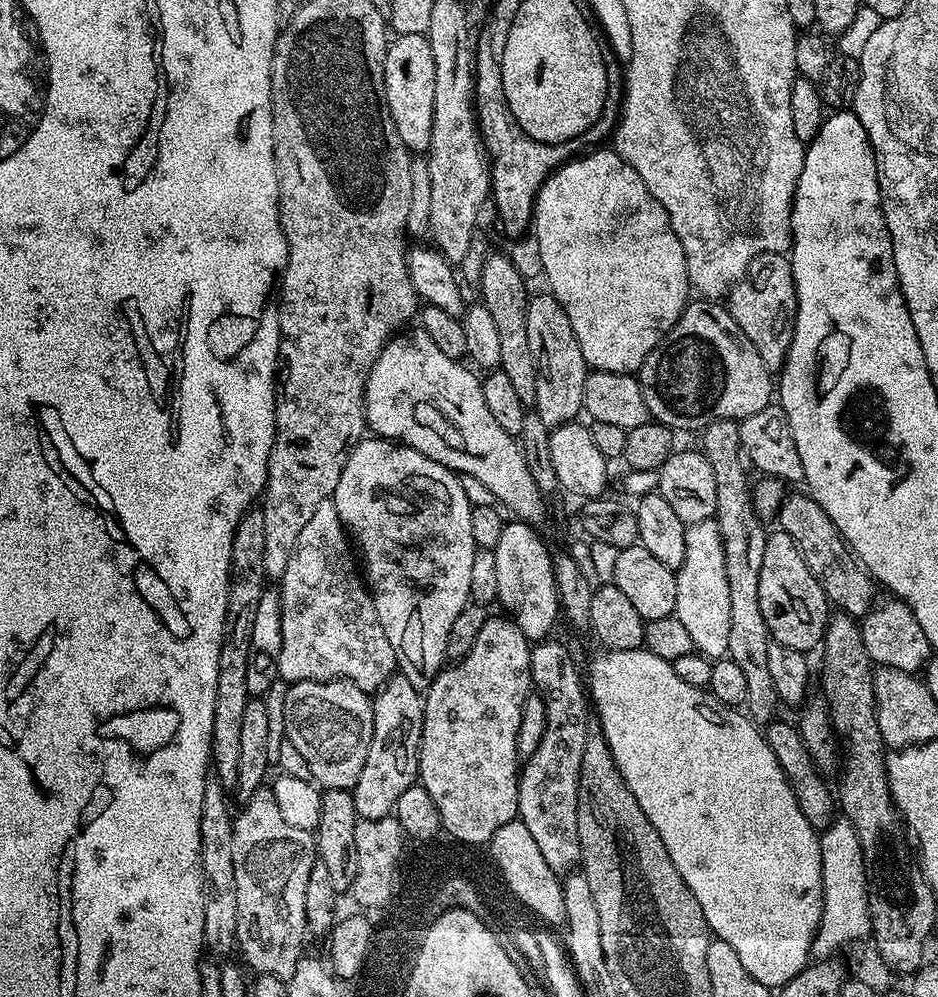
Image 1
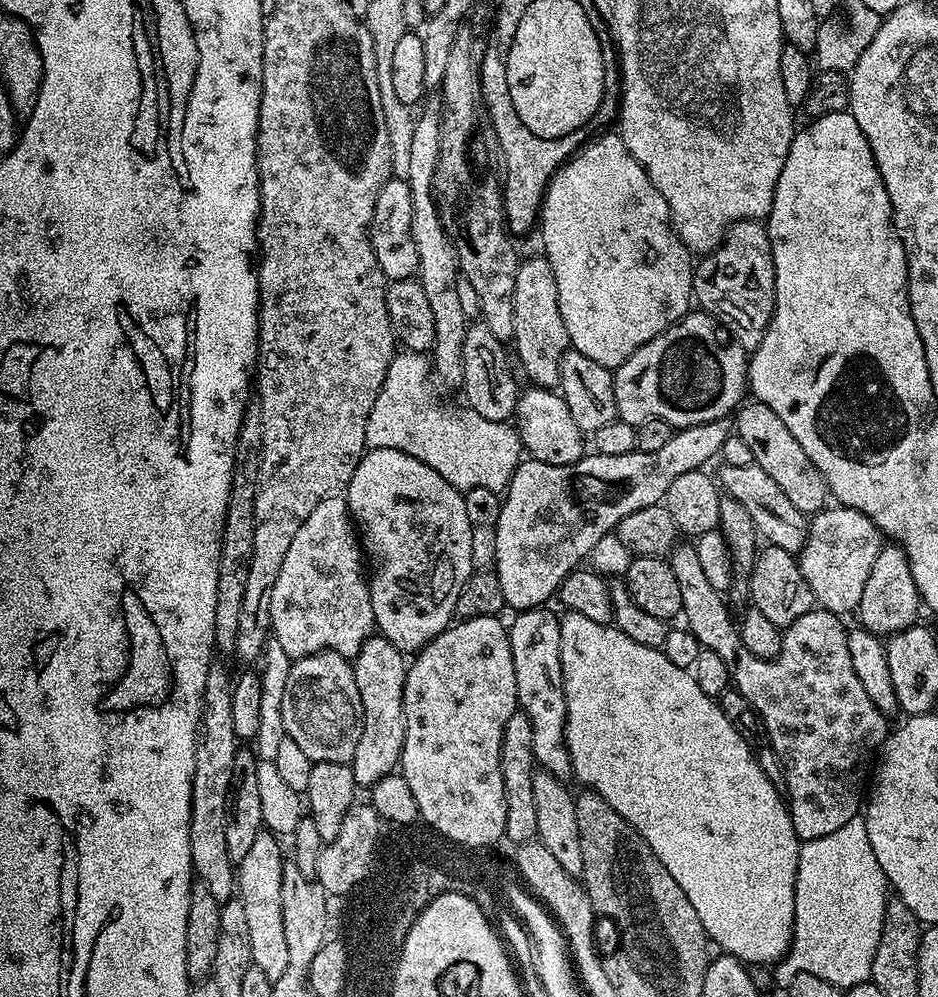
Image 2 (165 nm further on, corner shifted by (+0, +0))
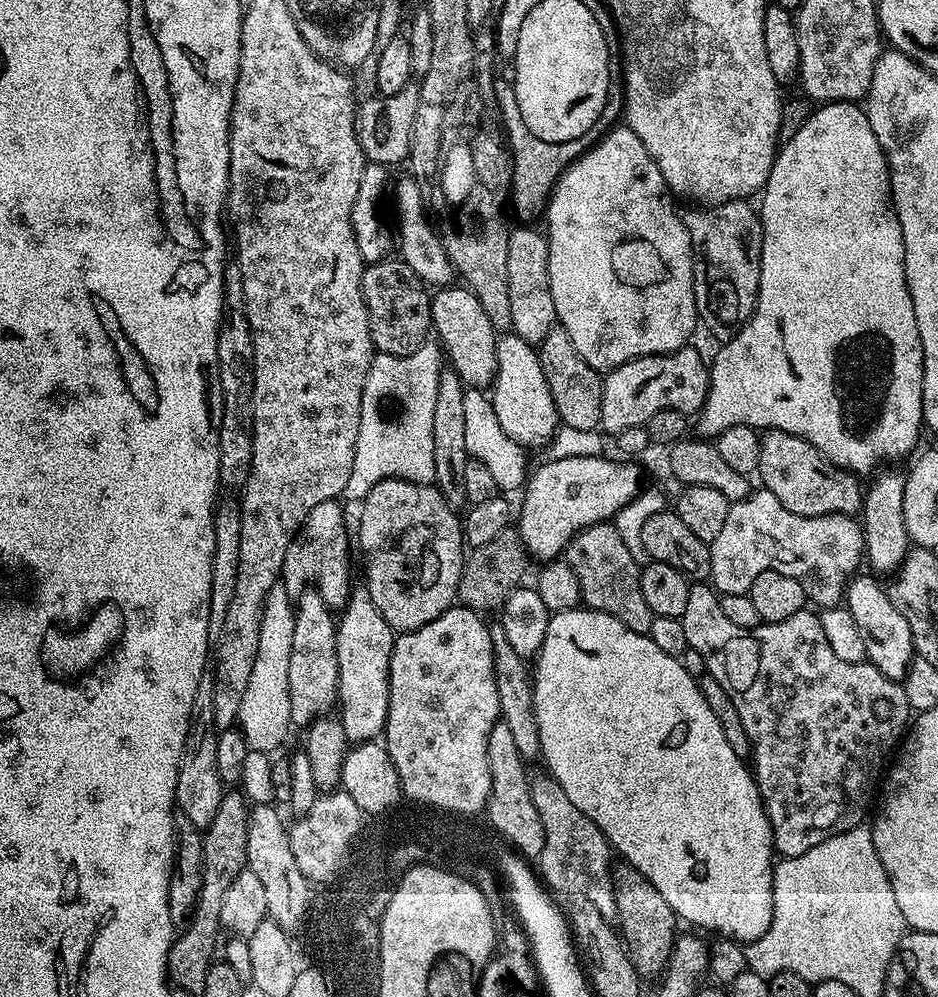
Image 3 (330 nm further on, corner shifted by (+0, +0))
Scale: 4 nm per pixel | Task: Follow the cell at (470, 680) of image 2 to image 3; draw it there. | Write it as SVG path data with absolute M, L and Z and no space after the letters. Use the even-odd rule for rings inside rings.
M451 606L445 609L440 616L434 618L430 622L426 622L426 626L421 628L415 628L409 632L401 632L393 639L392 653L390 654L390 706L388 707L388 717L384 723L384 731L382 733L383 743L386 745L390 758L394 762L394 770L398 770L398 778L400 779L401 793L406 794L412 800L417 800L420 804L429 804L432 810L438 810L434 808L441 808L441 813L453 814L457 812L457 817L460 818L472 818L477 814L483 813L488 806L488 799L490 798L490 762L486 758L486 742L490 738L490 730L496 724L496 721L500 719L500 707L498 706L498 686L494 686L494 650L492 649L492 643L490 642L489 625L484 624L485 617L479 612L475 612L473 608L466 608L463 606Z

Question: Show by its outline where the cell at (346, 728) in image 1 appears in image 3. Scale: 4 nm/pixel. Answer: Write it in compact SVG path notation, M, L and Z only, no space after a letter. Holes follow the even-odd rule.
M314 590L301 592L294 608L294 646L290 646L290 714L293 725L307 726L321 716L329 715L340 699L336 620L333 609Z

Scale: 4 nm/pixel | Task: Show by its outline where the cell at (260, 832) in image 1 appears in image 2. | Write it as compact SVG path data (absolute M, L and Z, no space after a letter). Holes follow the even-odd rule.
M261 830L254 846L238 862L238 898L246 909L250 929L252 963L270 980L286 974L286 929L282 927L282 870L286 856L280 853L281 841L273 833Z

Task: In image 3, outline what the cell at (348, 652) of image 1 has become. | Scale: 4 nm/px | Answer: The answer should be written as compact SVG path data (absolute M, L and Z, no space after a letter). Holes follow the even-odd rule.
M336 500L318 502L305 518L296 539L286 550L282 586L296 598L311 586L333 610L343 609L354 587L352 581L352 552L348 549L348 524Z

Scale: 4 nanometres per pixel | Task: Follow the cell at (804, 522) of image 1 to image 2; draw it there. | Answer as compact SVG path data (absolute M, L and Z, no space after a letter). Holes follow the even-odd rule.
M724 464L721 467L718 484L731 500L737 500L750 514L750 522L754 522L757 533L761 537L765 536L768 544L778 546L782 550L793 554L800 554L804 548L804 543L808 540L808 520L805 513L798 510L798 506L790 503L790 498L782 494L782 489L774 483L774 478L762 470L762 466L751 464L750 466L730 466Z

